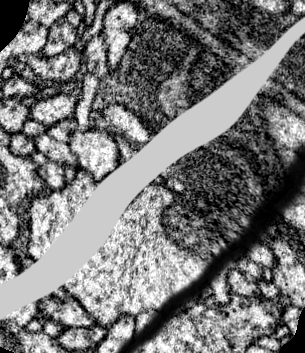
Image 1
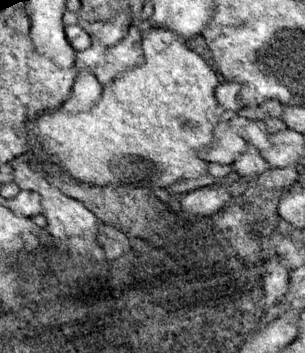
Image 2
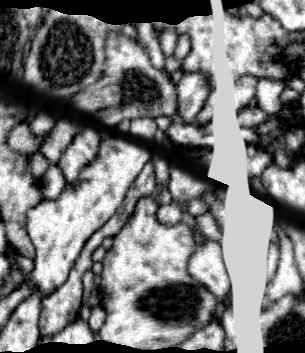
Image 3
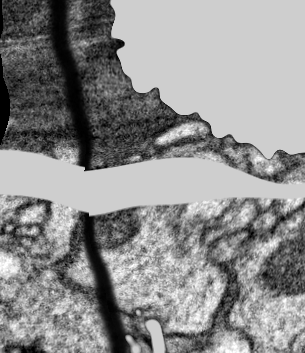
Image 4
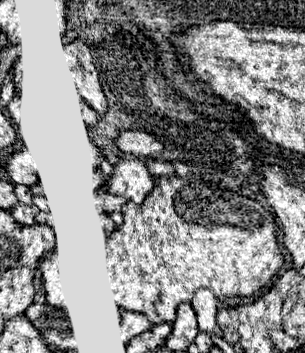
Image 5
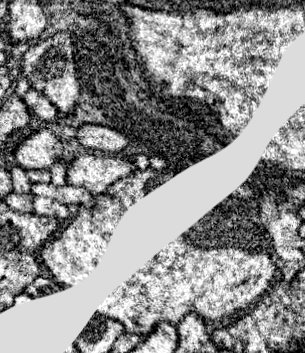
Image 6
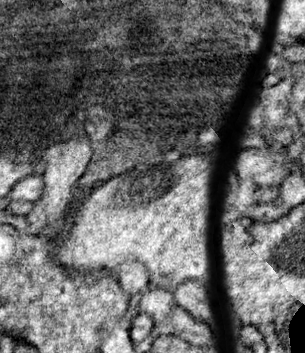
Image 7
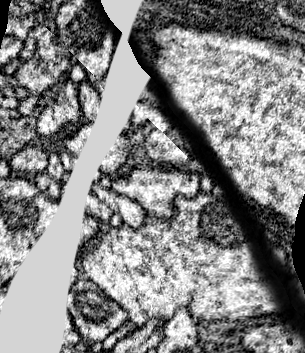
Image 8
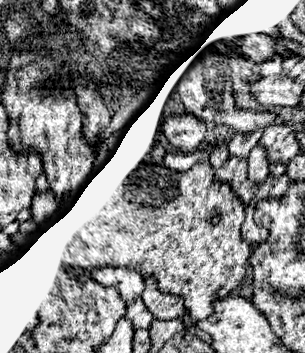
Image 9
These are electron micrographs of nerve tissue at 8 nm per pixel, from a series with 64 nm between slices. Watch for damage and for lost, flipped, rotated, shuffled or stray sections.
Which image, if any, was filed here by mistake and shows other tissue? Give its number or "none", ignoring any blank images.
3

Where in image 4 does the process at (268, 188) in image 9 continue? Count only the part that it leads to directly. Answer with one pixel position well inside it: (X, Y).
(265, 222)

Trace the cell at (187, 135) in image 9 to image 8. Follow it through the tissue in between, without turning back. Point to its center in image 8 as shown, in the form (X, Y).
(166, 147)

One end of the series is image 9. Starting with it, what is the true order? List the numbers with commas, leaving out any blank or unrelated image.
9, 2, 7, 4, 1, 5, 6, 8

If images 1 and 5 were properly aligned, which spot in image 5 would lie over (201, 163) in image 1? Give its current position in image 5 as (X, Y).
(189, 132)

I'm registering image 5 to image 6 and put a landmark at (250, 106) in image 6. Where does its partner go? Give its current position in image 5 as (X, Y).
(279, 116)

